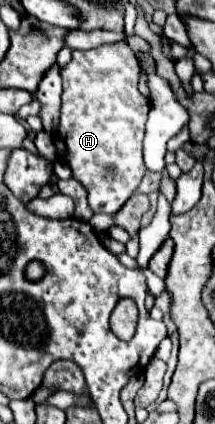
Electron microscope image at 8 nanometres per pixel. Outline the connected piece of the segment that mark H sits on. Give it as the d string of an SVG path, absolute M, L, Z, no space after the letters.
M123 40L115 44L103 44L93 50L73 50L71 62L61 68L63 78L63 104L61 104L61 120L55 136L55 148L59 158L69 164L73 178L83 184L89 194L91 210L95 214L115 216L123 204L137 190L145 166L143 166L143 150L141 142L145 136L145 122L149 112L149 100L139 92L139 62Z

